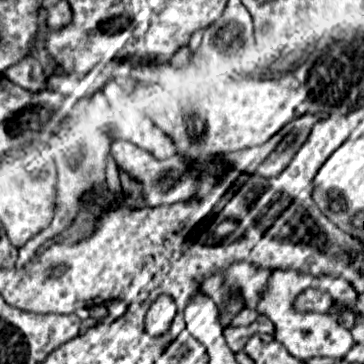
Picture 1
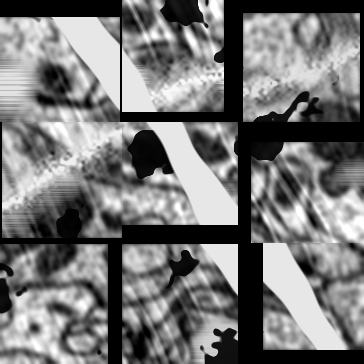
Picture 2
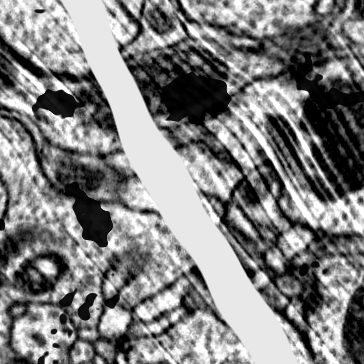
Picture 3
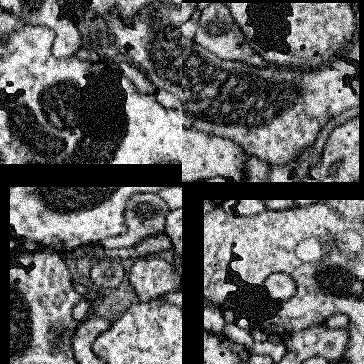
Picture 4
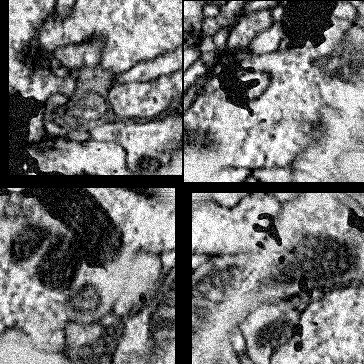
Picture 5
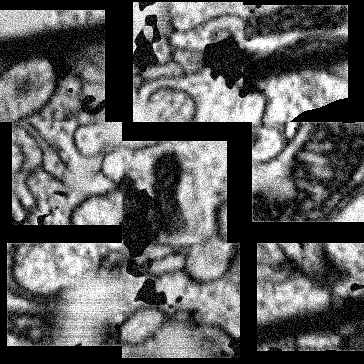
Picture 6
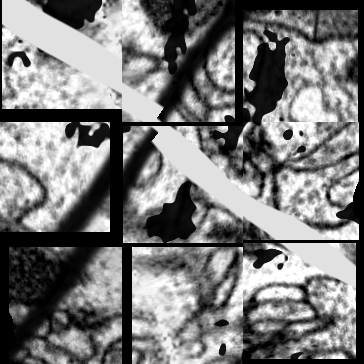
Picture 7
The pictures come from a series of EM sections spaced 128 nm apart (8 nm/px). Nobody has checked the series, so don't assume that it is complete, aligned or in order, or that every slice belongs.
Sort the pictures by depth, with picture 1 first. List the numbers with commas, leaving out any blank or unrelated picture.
1, 2, 3, 4, 5, 6, 7

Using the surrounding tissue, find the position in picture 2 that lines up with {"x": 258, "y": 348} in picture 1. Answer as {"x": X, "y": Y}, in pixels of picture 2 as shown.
{"x": 83, "y": 345}

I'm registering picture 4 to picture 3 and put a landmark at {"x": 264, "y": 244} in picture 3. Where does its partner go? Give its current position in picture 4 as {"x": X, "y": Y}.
{"x": 121, "y": 256}

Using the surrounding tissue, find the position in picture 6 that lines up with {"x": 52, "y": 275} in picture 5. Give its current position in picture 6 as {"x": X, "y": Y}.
{"x": 174, "y": 154}

